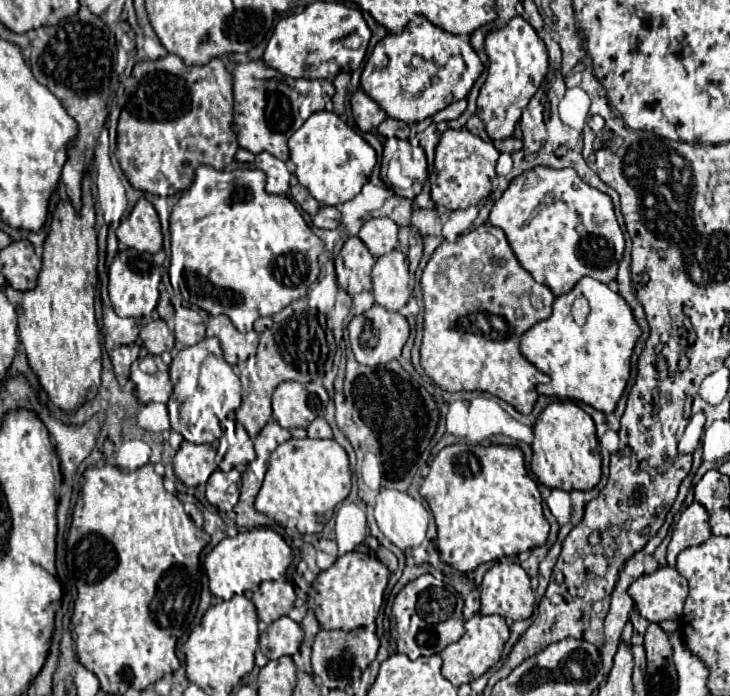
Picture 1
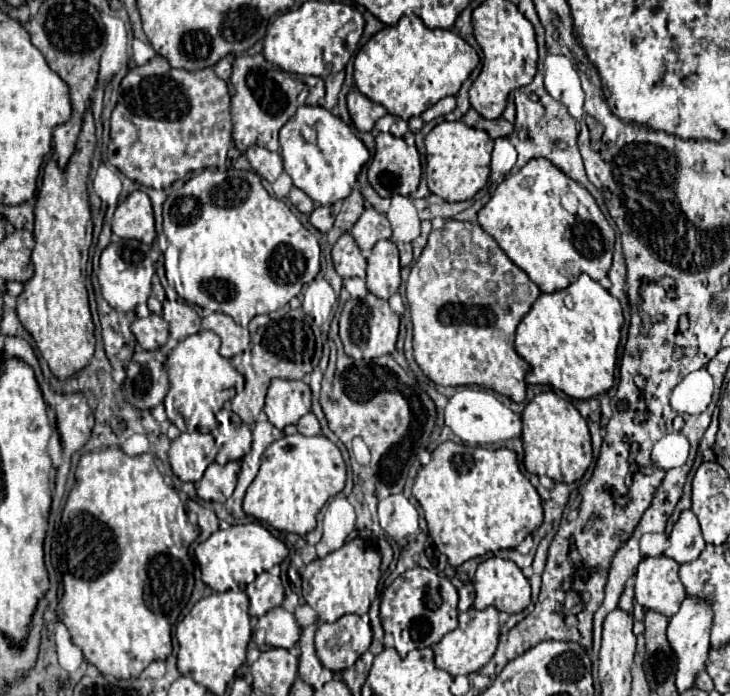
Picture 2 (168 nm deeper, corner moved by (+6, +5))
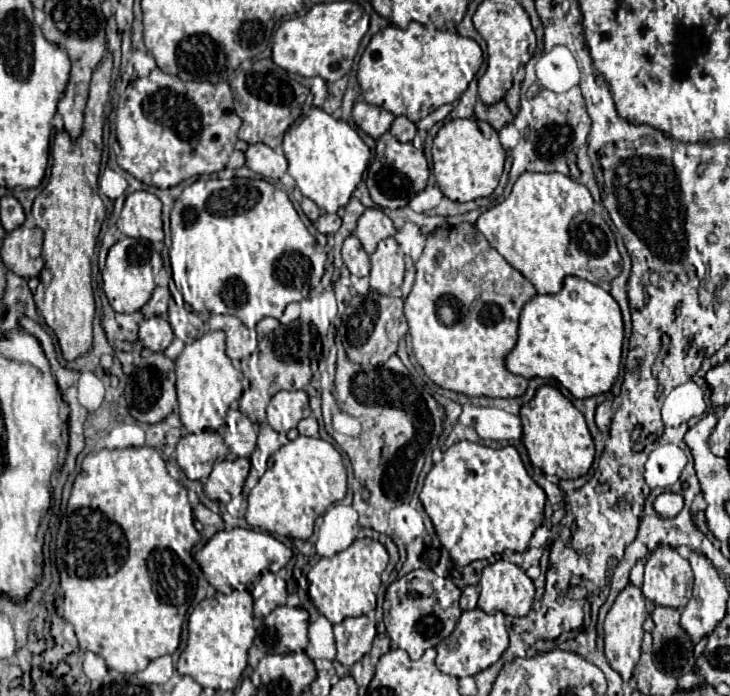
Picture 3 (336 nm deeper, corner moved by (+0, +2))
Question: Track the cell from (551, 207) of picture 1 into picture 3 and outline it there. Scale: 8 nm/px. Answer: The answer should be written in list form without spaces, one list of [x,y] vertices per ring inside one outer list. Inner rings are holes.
[[[524,172],[512,186],[510,196],[486,210],[476,228],[496,248],[506,262],[522,272],[538,290],[538,294],[556,294],[562,290],[568,276],[590,280],[592,284],[612,282],[622,270],[622,258],[616,248],[616,238],[600,214],[594,212],[594,200],[588,188],[560,172]]]

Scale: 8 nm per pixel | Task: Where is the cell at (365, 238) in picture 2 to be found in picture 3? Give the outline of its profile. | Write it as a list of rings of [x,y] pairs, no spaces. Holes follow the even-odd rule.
[[[368,208],[360,216],[354,234],[360,238],[364,250],[368,254],[374,254],[378,242],[384,240],[384,238],[394,236],[396,234],[396,228],[394,228],[392,220],[380,208]]]

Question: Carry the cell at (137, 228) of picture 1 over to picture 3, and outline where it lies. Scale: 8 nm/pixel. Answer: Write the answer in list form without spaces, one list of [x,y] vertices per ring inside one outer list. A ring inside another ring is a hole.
[[[144,190],[126,196],[118,228],[132,238],[146,238],[150,242],[164,240],[162,232],[162,202]]]

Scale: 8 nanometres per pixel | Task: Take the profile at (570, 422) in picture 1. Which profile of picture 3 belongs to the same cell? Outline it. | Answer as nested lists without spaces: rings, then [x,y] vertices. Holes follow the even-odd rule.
[[[554,386],[538,388],[536,396],[522,406],[522,442],[528,450],[530,462],[540,468],[546,476],[554,476],[560,480],[576,480],[592,468],[594,462],[594,440],[590,436],[588,424],[584,416],[574,408],[574,404],[562,396],[562,392]]]

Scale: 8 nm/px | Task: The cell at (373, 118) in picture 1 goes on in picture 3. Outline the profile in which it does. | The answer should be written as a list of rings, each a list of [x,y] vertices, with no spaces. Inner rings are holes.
[[[356,102],[354,104],[354,110],[352,110],[352,116],[354,116],[354,122],[356,126],[366,132],[368,136],[372,136],[374,140],[380,138],[384,132],[390,130],[390,124],[394,120],[394,114],[380,108],[380,106],[372,106],[372,104],[366,104],[366,102]]]

